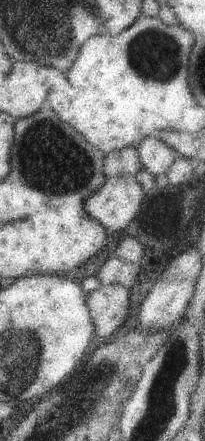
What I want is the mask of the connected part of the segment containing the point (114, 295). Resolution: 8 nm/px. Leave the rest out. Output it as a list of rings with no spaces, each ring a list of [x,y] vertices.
[[[100,285],[86,295],[86,306],[95,324],[95,342],[102,345],[118,330],[128,314],[128,290],[122,285]]]

